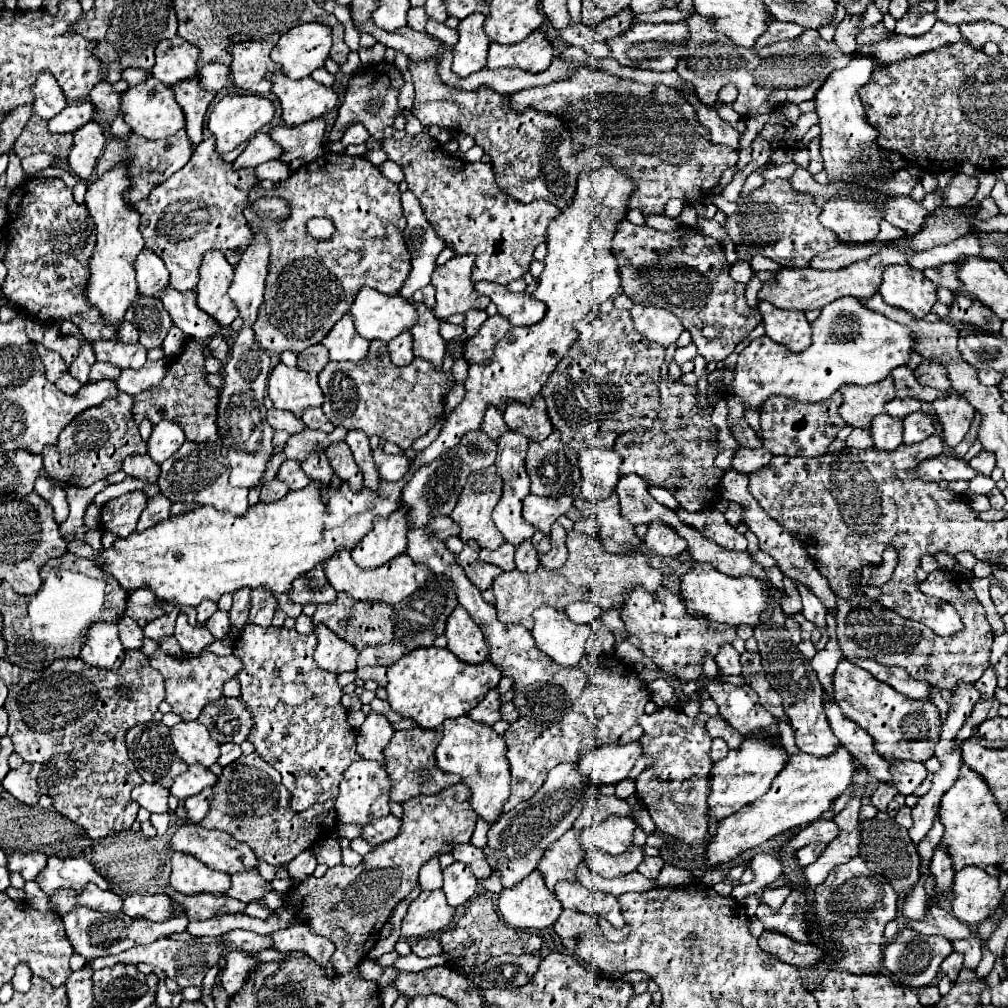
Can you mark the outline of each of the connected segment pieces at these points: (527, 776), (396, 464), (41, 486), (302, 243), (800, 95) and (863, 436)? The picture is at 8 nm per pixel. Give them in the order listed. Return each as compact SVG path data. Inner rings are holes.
M424 528L410 530L408 534L410 552L406 552L414 562L426 564L432 572L442 572L450 578L456 588L458 602L470 612L472 620L484 634L490 650L490 660L502 668L502 676L514 680L512 690L516 710L520 718L512 722L510 730L504 734L508 746L508 762L512 772L512 792L504 802L502 812L512 810L522 800L530 800L544 784L548 772L564 762L576 764L586 752L600 748L604 744L628 744L642 736L638 718L644 714L644 706L650 700L650 692L644 680L636 672L618 660L616 656L594 656L584 654L580 664L574 668L562 668L554 664L538 646L530 630L516 624L502 624L494 616L494 606L490 606L474 588L474 584L464 576L464 570L456 566L454 556L446 550L444 542L434 540Z
M376 448L372 450L372 458L374 458L374 464L376 464L376 470L380 474L380 478L384 480L400 480L404 474L406 474L406 468L410 464L410 460L402 454L384 454L382 448Z
M38 476L34 490L50 502L50 506L54 508L54 520L58 524L62 524L68 516L68 502L66 502L66 494L62 490L62 486L56 484L56 480L52 476Z
M324 152L324 156L320 156L318 160L314 160L314 162L310 162L310 164L304 164L302 168L294 170L288 180L274 184L270 190L264 190L264 188L260 188L260 186L254 186L254 188L250 190L248 206L244 208L244 216L246 216L246 220L248 220L248 224L250 224L250 228L252 228L254 232L264 232L264 234L266 234L268 244L270 244L270 264L268 264L268 278L266 278L266 290L264 290L264 304L262 304L262 308L260 308L258 322L254 324L254 332L256 332L258 344L260 344L264 350L270 350L270 352L274 352L274 354L280 354L280 352L284 352L284 350L292 350L292 352L298 354L298 352L306 350L308 346L312 346L312 344L320 344L320 342L324 340L324 336L330 332L330 328L346 314L346 310L350 308L350 304L354 302L354 296L358 294L358 290L360 290L362 286L370 286L370 288L374 288L374 290L378 290L378 292L382 292L382 294L396 296L396 294L400 294L400 290L402 290L402 286L404 286L404 280L406 280L408 274L410 274L410 252L406 250L406 244L404 244L404 240L402 240L402 230L404 230L404 226L406 226L406 218L404 218L402 206L400 206L398 184L394 184L394 182L390 182L388 178L384 178L382 172L380 172L374 164L370 164L364 156L348 156L348 154ZM260 196L280 196L280 198L284 198L284 200L290 204L290 210L292 210L290 218L288 218L286 222L282 222L282 224L276 224L276 226L274 226L274 224L268 224L268 226L266 226L264 220L260 220L260 218L252 212L252 208L250 208L250 204L252 204L256 198L260 198ZM312 216L326 216L326 218L330 218L330 220L336 224L336 232L334 232L334 236L332 236L328 242L318 242L318 240L312 240L312 238L308 236L308 232L306 232L306 220L312 218Z
M692 14L684 22L690 30L690 36L674 70L696 88L700 100L708 106L716 104L722 86L736 84L738 98L734 102L734 110L744 118L774 112L786 102L800 104L812 100L818 84L822 84L822 80L834 68L842 68L850 60L850 56L836 50L834 42L820 38L816 30L804 30L796 40L786 40L764 48L742 48L732 44L726 36L714 32L698 14Z
M852 430L852 434L846 440L848 448L870 448L872 440L870 440L870 432L866 430Z

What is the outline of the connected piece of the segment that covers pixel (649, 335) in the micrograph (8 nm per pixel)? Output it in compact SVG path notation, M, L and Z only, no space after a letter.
M634 304L630 310L630 316L632 316L634 328L646 340L656 342L664 348L670 348L672 344L676 344L680 330L684 330L682 322L674 314L662 308L656 308L652 304Z

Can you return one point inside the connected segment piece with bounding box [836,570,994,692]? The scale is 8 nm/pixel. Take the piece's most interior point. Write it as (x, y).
(866, 630)

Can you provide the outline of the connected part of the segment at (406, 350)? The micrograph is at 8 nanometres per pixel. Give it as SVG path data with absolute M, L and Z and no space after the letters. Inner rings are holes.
M402 332L400 336L396 336L394 340L388 342L388 352L390 358L396 366L406 366L412 362L414 352L412 352L412 334L410 332Z

